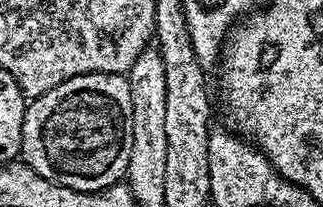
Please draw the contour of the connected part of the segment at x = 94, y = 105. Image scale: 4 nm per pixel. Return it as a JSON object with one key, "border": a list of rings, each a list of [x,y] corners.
{"border":[[[104,71],[89,73],[88,75],[78,75],[53,89],[44,95],[36,95],[26,104],[23,112],[23,124],[21,125],[21,145],[19,146],[19,155],[22,162],[28,163],[41,177],[53,181],[57,185],[65,185],[69,189],[78,191],[100,191],[109,185],[120,182],[126,176],[127,166],[129,165],[129,153],[133,150],[133,97],[129,93],[126,74],[120,73],[110,75]]]}

